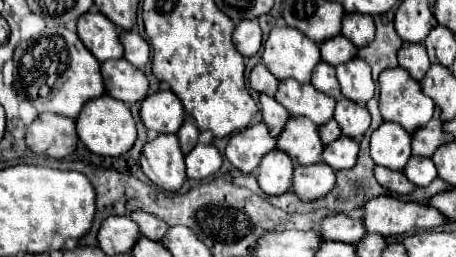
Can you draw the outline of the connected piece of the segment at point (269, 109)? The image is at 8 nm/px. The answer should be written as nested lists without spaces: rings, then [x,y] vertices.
[[[261,96],[259,102],[261,102],[261,112],[263,112],[263,122],[267,124],[271,136],[279,136],[285,122],[289,120],[289,112],[271,96]]]

